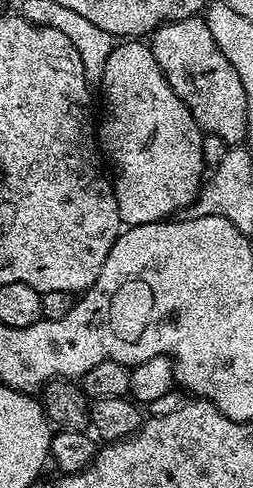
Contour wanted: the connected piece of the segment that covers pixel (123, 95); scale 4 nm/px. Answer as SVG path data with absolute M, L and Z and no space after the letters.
M122 41L119 42L117 45L114 46L112 49L112 53L108 53L108 61L104 64L104 73L102 74L102 78L100 80L100 88L102 87L102 95L104 98L106 98L106 112L103 113L102 119L100 115L100 122L97 124L96 127L96 135L97 138L100 140L100 147L101 150L104 152L105 158L106 155L108 158L110 158L110 163L112 166L115 167L116 170L118 170L118 176L113 176L112 182L114 185L114 196L116 197L116 209L120 209L120 217L122 218L123 224L127 228L134 227L134 226L140 226L140 225L148 225L149 223L160 223L163 222L167 217L174 217L179 214L178 211L181 209L181 207L189 208L191 204L195 202L196 199L199 197L199 192L202 191L204 186L204 176L202 177L202 170L207 170L208 164L204 161L204 157L202 156L202 136L204 132L196 125L196 121L192 117L192 113L190 110L187 109L187 107L184 105L184 101L180 101L180 97L176 97L176 93L172 89L172 85L168 85L168 81L164 77L164 73L160 69L160 65L156 61L156 57L152 53L152 49L149 45L147 45L145 42L142 41Z

